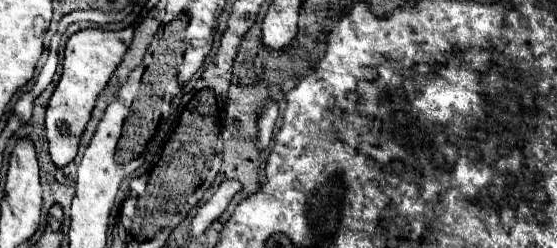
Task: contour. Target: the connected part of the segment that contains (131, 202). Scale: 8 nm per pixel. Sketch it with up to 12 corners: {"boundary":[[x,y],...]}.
{"boundary":[[137,191],[125,199],[121,221],[131,229],[131,219],[137,213]]}

